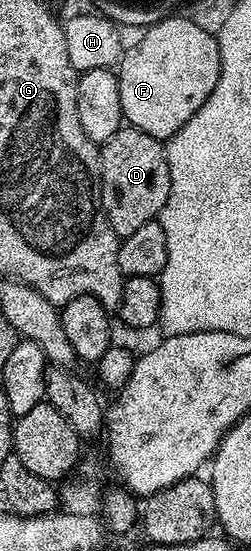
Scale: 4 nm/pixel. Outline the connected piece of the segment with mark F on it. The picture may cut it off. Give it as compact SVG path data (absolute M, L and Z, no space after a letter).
M163 16L154 26L145 27L141 31L142 39L130 46L122 55L121 63L117 67L118 83L120 84L120 108L122 117L129 125L140 132L148 132L148 136L159 140L169 140L212 96L216 88L216 80L220 80L220 48L216 40L208 32L194 24L192 20L181 16Z

